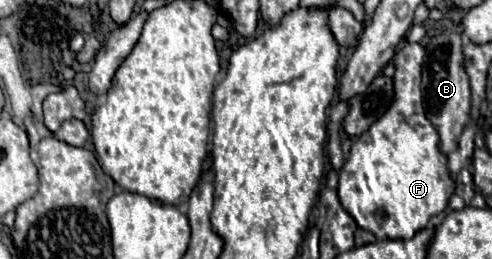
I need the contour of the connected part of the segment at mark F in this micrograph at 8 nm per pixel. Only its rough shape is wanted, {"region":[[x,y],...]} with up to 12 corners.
{"region":[[425,48],[395,54],[395,100],[355,139],[338,197],[409,240],[455,190],[421,104]]}

